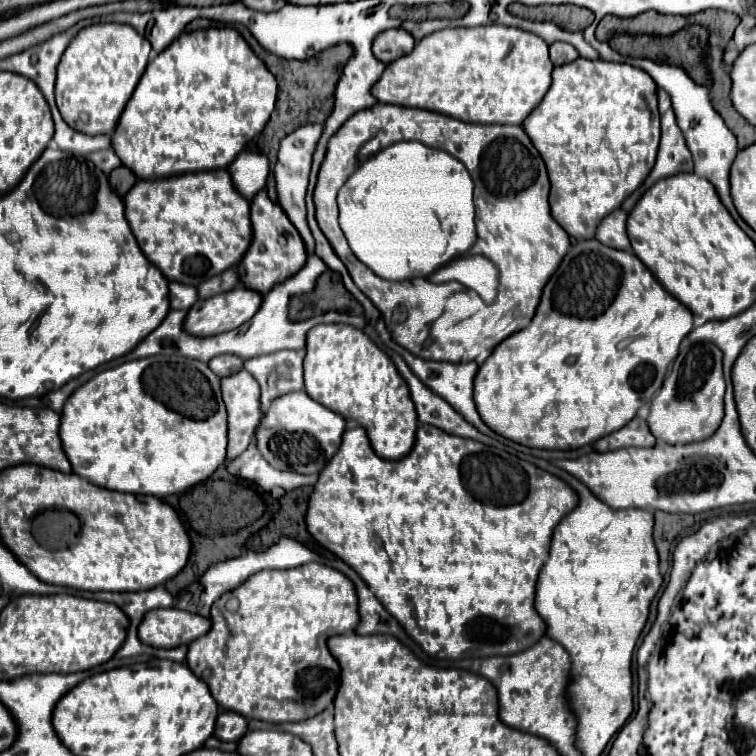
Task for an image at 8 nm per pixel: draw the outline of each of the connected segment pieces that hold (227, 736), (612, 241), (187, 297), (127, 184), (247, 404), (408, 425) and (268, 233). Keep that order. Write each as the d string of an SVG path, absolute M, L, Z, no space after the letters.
M220 711L216 725L214 725L214 737L220 741L238 741L248 731L248 723L242 715L234 711Z
M616 209L610 215L606 215L600 221L594 239L598 239L606 247L630 251L630 241L626 235L626 217L628 217L628 213L624 213L622 209Z
M170 283L168 289L170 289L170 307L172 309L188 311L194 305L194 301L198 299L196 287L182 287L180 283Z
M124 165L116 167L116 169L108 175L108 179L110 179L112 191L114 191L118 197L124 197L124 195L126 195L126 191L136 183L134 173L132 173L132 171L128 171L128 167L124 167Z
M240 369L238 373L230 375L230 377L222 377L222 399L228 411L228 453L226 459L232 461L236 459L240 453L246 451L246 447L250 445L252 437L254 437L254 427L258 427L260 419L262 419L262 411L260 411L260 387L256 383L256 379Z
M334 323L316 325L308 331L304 391L320 405L360 423L368 433L372 449L376 447L382 459L402 459L414 445L418 419L410 391L406 391L406 383L394 371L394 363L356 327Z
M264 189L250 201L250 221L252 221L252 243L242 261L238 263L238 277L246 289L266 295L274 285L286 281L304 267L306 249L302 237L294 229L290 219L286 219L282 209L278 209L278 203L270 201Z

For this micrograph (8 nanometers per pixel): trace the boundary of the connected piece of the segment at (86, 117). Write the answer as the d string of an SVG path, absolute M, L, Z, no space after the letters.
M100 23L84 27L68 45L64 51L60 63L58 63L58 77L56 77L56 105L60 109L62 119L76 131L82 131L86 135L102 135L116 127L124 105L128 103L134 87L138 85L150 57L150 41L144 39L134 31L134 27L112 27L120 23Z

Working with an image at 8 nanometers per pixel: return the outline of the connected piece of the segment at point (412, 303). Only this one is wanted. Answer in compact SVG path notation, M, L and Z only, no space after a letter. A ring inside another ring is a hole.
M376 103L370 109L354 113L330 137L314 189L314 205L318 227L346 265L352 281L358 283L358 289L380 309L392 339L400 347L434 361L474 361L478 355L488 355L500 341L534 317L546 279L558 269L570 247L566 231L552 221L548 191L550 181L544 161L522 127L476 125L426 109ZM398 141L420 141L426 147L444 149L470 171L474 179L478 239L468 255L484 255L496 265L498 279L502 279L502 295L494 303L484 303L460 283L430 283L428 279L386 283L350 255L346 237L342 237L342 229L338 227L336 193L366 157Z

